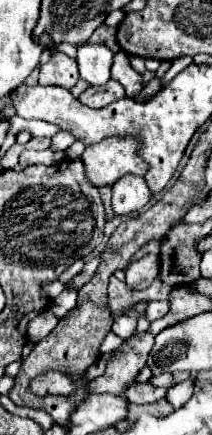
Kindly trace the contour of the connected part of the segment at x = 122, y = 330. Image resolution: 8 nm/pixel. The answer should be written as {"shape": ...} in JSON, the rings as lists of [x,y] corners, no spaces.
{"shape":[[[143,302],[143,304],[139,304],[139,306],[137,306],[137,310],[131,310],[131,312],[127,312],[125,316],[117,318],[117,320],[115,320],[115,324],[113,324],[113,332],[115,332],[119,338],[127,338],[127,334],[129,334],[129,332],[133,332],[133,328],[135,328],[135,324],[137,324],[139,314],[143,314],[143,312],[145,312],[145,302]]]}

